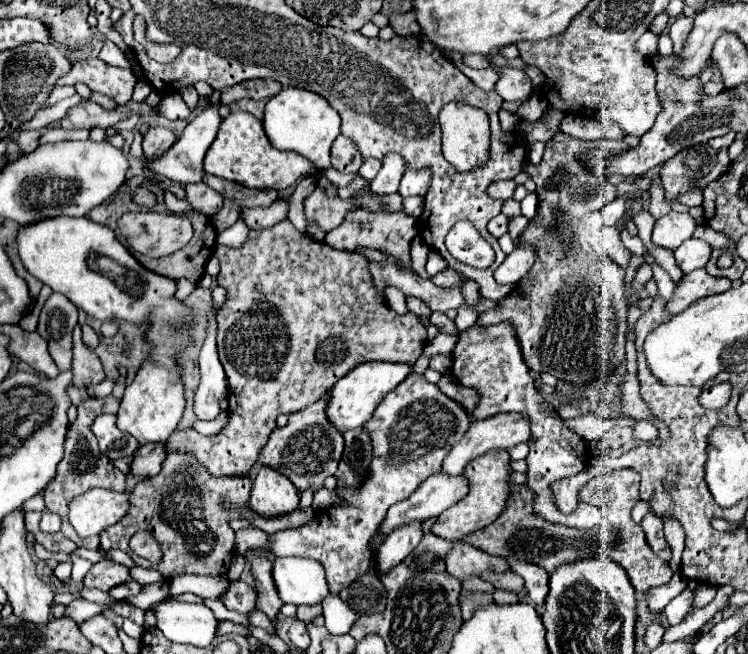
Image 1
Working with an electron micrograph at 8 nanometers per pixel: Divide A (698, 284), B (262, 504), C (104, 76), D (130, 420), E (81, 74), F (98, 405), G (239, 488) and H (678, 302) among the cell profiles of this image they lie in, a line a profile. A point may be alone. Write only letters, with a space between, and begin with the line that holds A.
A H
B
C E
D
F
G

